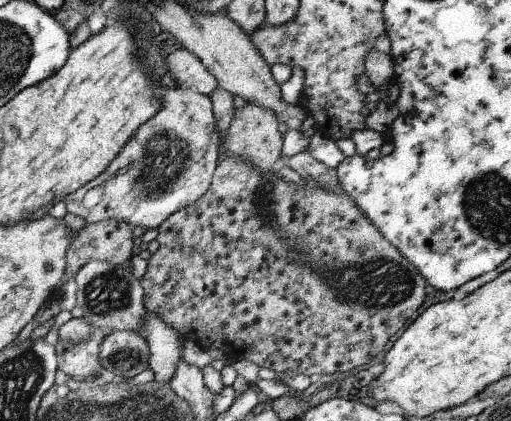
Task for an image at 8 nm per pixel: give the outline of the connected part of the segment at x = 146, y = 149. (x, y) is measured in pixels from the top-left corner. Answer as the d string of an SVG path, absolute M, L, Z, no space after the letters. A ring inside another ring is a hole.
M182 87L164 88L161 107L153 117L137 126L134 134L121 147L121 151L111 159L105 171L69 193L64 199L65 209L73 215L79 215L86 223L115 220L123 221L132 228L155 229L161 221L175 213L177 209L191 205L205 193L211 183L213 170L219 159L221 133L215 125L212 103L209 96L197 93L195 89Z

